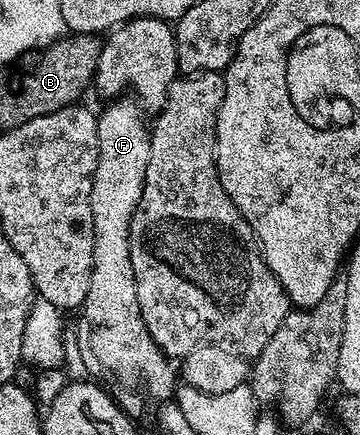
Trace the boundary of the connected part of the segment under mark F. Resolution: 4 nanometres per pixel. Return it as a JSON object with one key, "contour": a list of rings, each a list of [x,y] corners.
{"contour":[[[118,97],[106,106],[109,107],[97,114],[99,156],[95,164],[91,196],[87,199],[93,221],[91,288],[87,288],[85,304],[80,307],[81,319],[75,326],[75,333],[83,364],[86,365],[92,379],[108,390],[113,401],[125,414],[137,418],[147,398],[165,398],[168,394],[170,397],[174,393],[177,372],[172,361],[162,354],[158,345],[151,340],[143,324],[143,316],[139,308],[139,292],[135,284],[135,268],[131,268],[131,252],[129,251],[131,216],[143,196],[143,184],[147,180],[147,160],[151,160],[151,144],[149,143],[151,130],[147,125],[147,118],[145,122],[146,115],[142,107],[132,97]]]}

